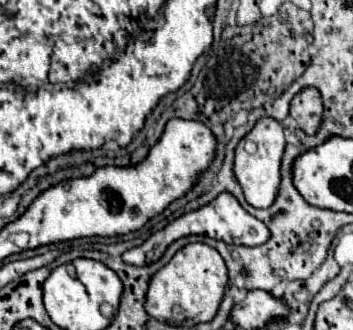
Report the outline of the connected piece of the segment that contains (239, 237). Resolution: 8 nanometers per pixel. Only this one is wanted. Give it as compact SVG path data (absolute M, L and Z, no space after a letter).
M222 192L214 202L202 206L200 210L194 210L190 214L184 214L182 218L174 220L172 224L168 224L164 230L152 234L142 246L136 246L128 252L122 254L122 260L126 264L132 264L132 266L146 266L146 264L152 264L156 262L164 252L166 248L176 242L178 238L184 238L184 236L190 236L190 234L202 234L202 236L210 236L214 240L222 240L226 244L234 244L234 246L260 246L264 244L268 238L270 238L270 230L264 222L260 222L258 218L254 218L252 214L248 214L240 202L228 194L228 192Z

